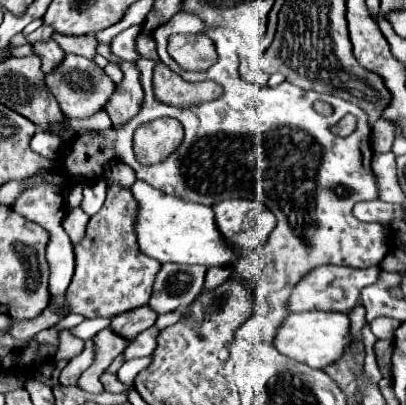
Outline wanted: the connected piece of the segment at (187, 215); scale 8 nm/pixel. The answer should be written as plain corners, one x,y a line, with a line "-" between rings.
137,179
133,183
133,195
139,203
139,215
135,223
135,233
139,247
145,255
161,263
185,263
185,265
203,265
203,267
225,267
233,265
241,253
225,241
215,223
215,213
207,205
181,201
159,189
149,187
149,183

